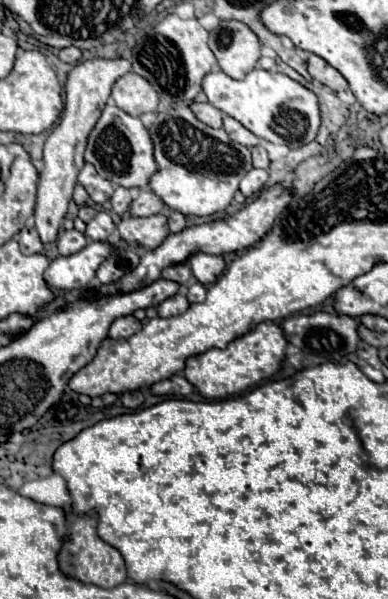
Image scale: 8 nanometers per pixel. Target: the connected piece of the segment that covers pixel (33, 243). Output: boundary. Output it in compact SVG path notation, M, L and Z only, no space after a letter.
M24 228L18 236L16 236L18 244L20 244L20 250L22 254L36 254L36 252L42 252L44 244L40 242L40 236L34 228Z

